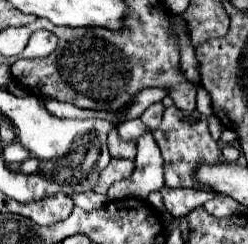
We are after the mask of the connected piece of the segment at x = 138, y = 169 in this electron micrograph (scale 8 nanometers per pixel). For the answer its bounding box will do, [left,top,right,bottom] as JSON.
[107,131,163,201]

